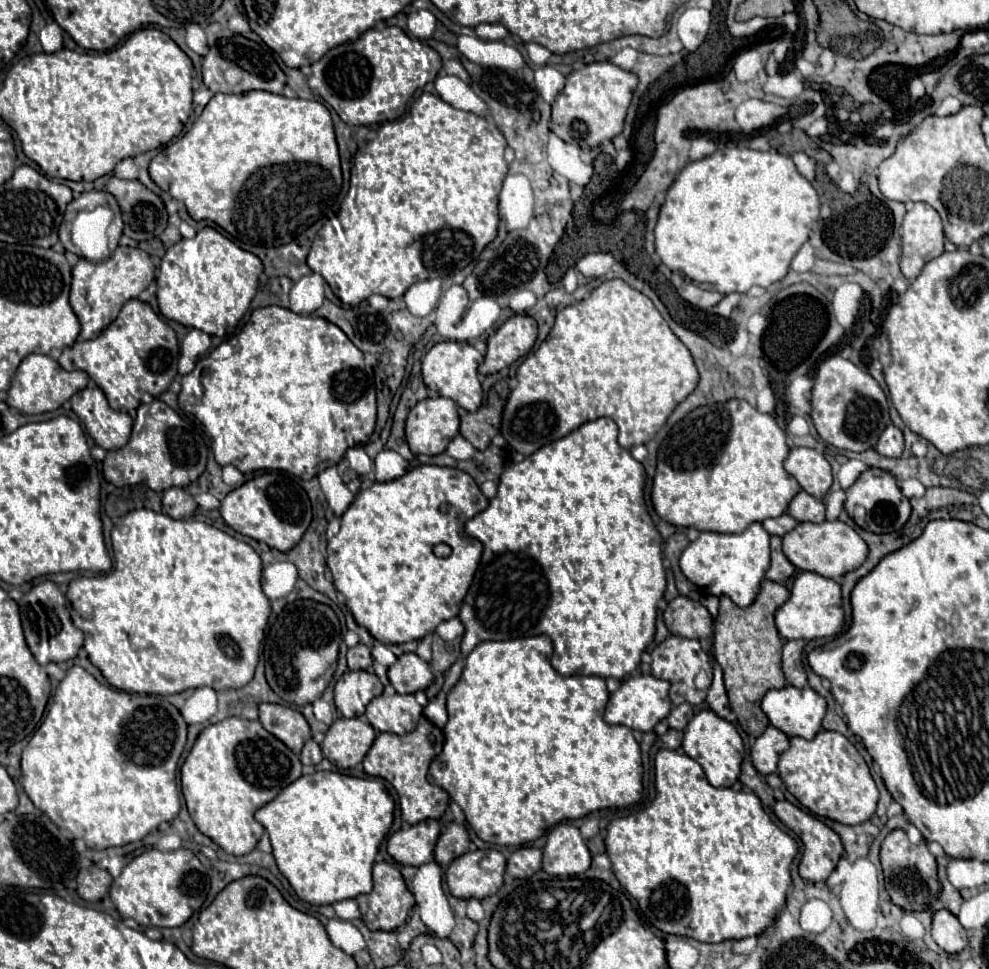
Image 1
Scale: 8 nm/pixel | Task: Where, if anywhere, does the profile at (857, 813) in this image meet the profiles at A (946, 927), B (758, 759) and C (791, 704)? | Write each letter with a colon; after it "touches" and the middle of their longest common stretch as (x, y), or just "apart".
A: apart
B: touches (781, 754)
C: touches (805, 738)

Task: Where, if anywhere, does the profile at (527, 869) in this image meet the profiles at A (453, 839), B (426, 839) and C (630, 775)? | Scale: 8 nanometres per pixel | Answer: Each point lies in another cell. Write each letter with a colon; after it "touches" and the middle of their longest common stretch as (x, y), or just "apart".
A: apart
B: apart
C: touches (520, 846)

